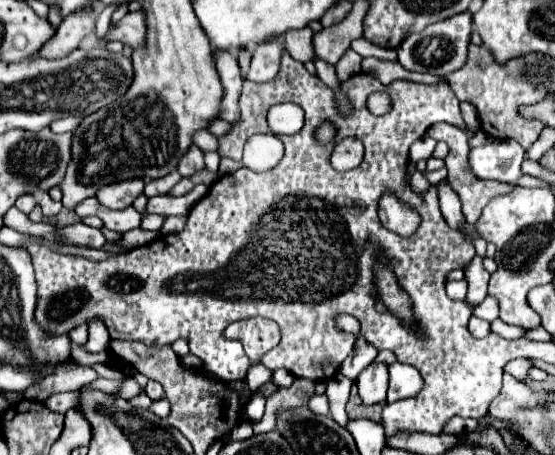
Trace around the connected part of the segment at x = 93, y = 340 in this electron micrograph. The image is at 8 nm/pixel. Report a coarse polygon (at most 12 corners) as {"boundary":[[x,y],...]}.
{"boundary":[[102,318],[88,326],[88,352],[102,352],[108,346],[108,328]]}

